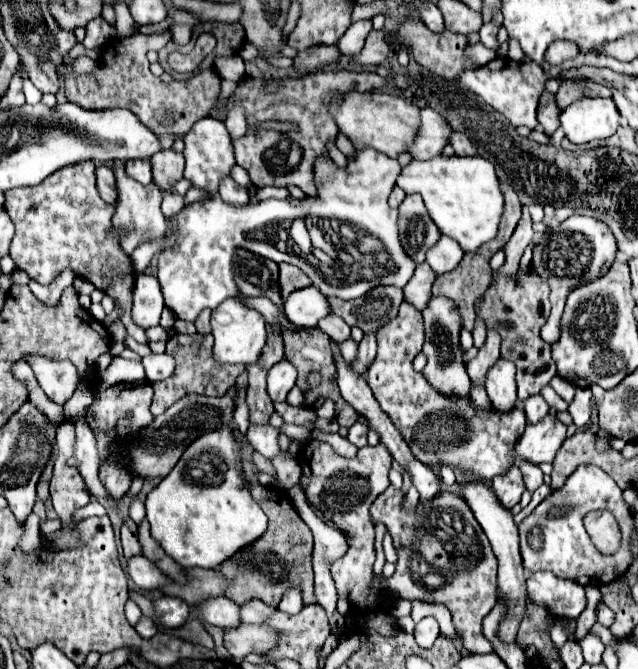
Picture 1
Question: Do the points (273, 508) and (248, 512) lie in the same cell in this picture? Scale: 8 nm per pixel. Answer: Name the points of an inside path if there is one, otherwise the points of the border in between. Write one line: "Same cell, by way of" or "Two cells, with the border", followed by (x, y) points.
Two cells, with the border (213, 569), (218, 564), (225, 562), (229, 557), (232, 557), (245, 545), (257, 540), (267, 530), (268, 517), (252, 498), (247, 487), (248, 484)

